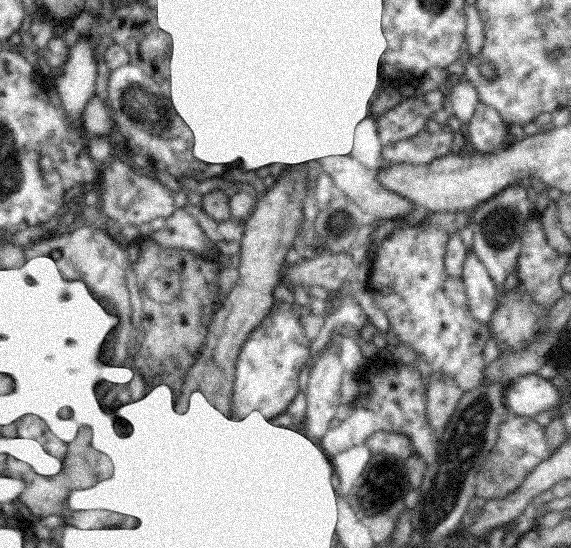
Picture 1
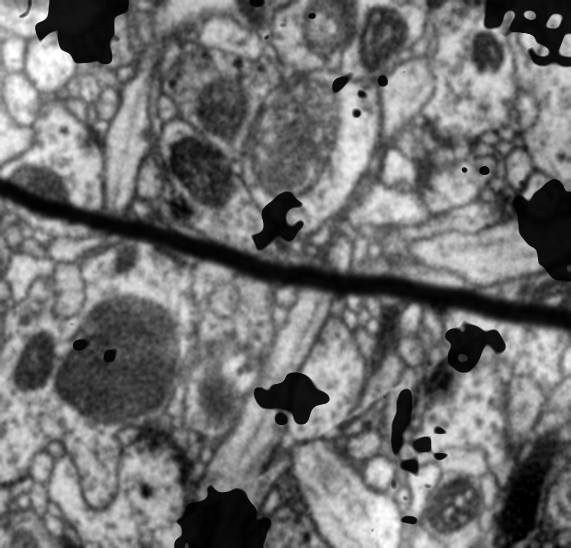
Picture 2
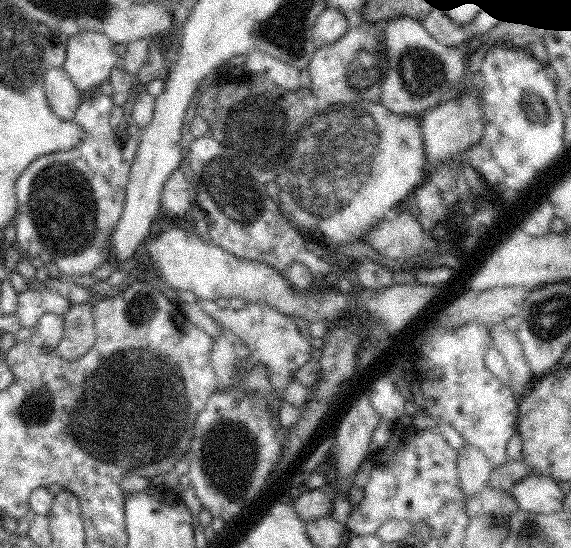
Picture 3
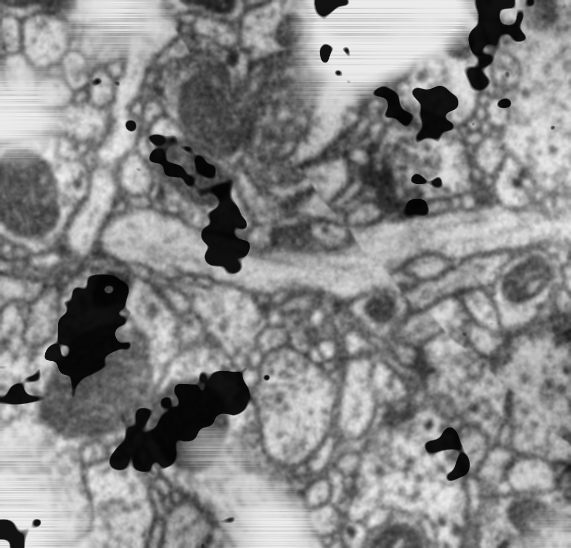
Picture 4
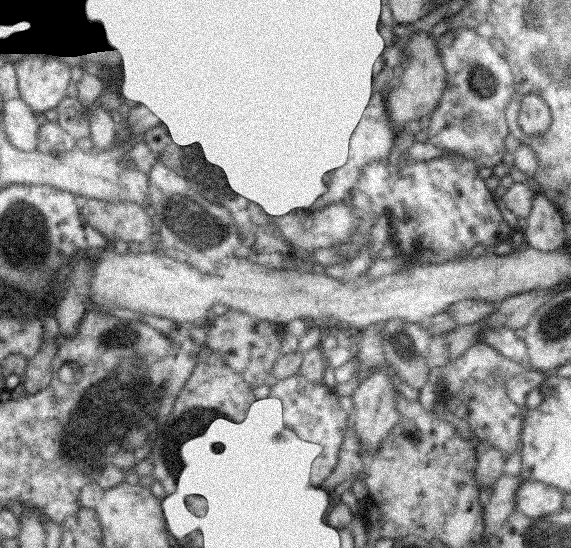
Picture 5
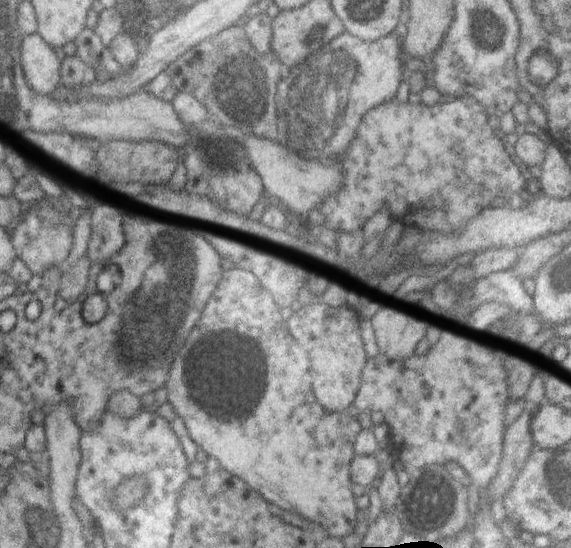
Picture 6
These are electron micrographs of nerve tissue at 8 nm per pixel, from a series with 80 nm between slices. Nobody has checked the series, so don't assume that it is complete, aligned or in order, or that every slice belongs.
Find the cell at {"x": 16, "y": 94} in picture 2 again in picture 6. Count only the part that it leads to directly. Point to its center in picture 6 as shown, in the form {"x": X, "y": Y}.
{"x": 41, "y": 68}

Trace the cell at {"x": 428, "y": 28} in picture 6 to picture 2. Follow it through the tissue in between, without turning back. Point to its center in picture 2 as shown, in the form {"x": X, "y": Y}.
{"x": 403, "y": 94}

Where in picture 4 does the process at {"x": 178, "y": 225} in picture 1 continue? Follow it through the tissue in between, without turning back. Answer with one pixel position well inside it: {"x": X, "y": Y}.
{"x": 232, "y": 318}

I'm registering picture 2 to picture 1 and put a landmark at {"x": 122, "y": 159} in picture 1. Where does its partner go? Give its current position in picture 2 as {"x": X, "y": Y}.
{"x": 170, "y": 221}

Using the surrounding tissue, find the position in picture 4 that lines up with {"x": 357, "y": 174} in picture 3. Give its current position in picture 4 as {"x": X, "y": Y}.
{"x": 295, "y": 127}

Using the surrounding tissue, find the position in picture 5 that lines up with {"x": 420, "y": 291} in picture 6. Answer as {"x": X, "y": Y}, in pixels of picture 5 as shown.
{"x": 414, "y": 331}

